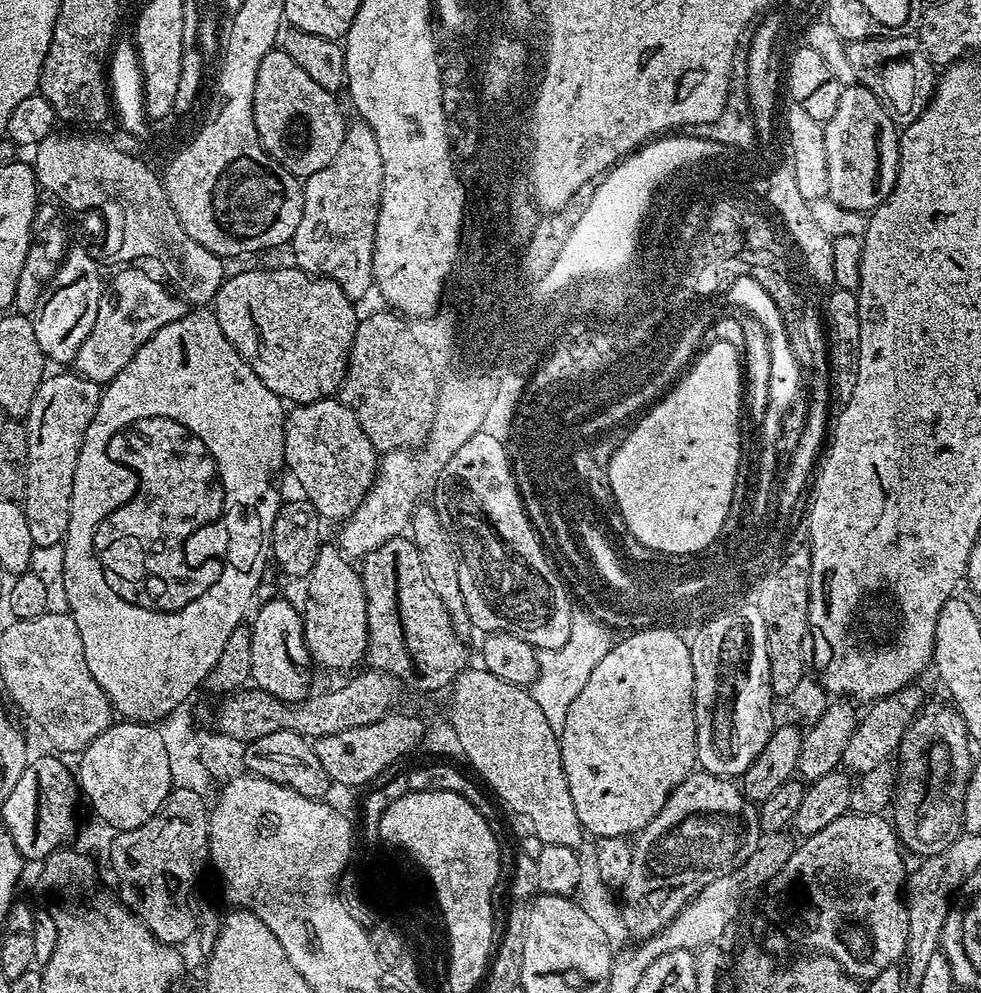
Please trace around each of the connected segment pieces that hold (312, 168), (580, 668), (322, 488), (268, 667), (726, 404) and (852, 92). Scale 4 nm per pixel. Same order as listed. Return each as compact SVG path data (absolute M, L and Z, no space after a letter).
M283 50L262 58L258 82L254 82L254 126L264 149L297 178L318 174L322 166L330 166L342 146L346 119L336 99Z
M578 610L572 615L570 636L563 646L543 649L539 653L539 673L535 682L530 685L530 691L556 735L560 735L565 729L571 703L582 692L583 686L586 686L595 666L598 666L598 662L613 646L613 642L606 638L608 630L609 627L592 614Z
M338 398L315 400L293 407L287 413L284 421L284 464L300 483L304 491L301 492L303 499L310 501L325 521L343 522L352 516L378 475L378 453L375 446L370 442L366 430L362 430L356 412L347 408Z
M268 600L260 609L255 609L250 620L252 645L250 662L252 663L251 683L269 692L274 698L285 702L295 702L309 695L312 684L312 672L308 669L310 657L304 641L304 617L301 609L288 600Z
M716 341L708 346L704 352L704 360L700 360L700 364L696 364L696 368L687 368L684 375L629 427L627 436L621 444L616 445L616 453L612 456L612 461L608 467L607 487L612 487L612 496L616 499L616 504L620 507L620 516L624 519L624 524L628 527L628 532L641 544L644 548L649 548L652 554L663 554L667 548L697 548L698 542L707 542L712 540L712 524L720 524L720 508L728 508L728 495L730 494L730 486L734 483L734 475L740 468L740 414L742 416L742 393L745 391L745 373L742 371L742 352L741 349L735 348L729 342Z
M857 82L841 87L834 118L823 121L826 134L827 196L846 210L868 214L890 194L900 161L898 125L871 90Z

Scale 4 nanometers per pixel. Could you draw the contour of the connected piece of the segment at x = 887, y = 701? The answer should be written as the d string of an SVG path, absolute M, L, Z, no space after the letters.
M915 683L907 684L894 694L883 696L881 700L867 705L868 713L859 717L854 734L850 734L850 742L846 742L842 757L843 767L849 773L861 774L879 764L889 763L897 755L906 730L916 721L916 715L926 703L923 690L916 687Z

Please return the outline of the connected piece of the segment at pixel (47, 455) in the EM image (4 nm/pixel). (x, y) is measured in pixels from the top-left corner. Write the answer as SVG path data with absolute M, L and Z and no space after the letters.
M75 371L57 372L60 372L57 376L45 375L26 417L28 469L22 503L26 522L30 522L30 538L35 546L64 543L70 522L70 498L74 490L78 454L90 422L94 422L102 391L101 385Z

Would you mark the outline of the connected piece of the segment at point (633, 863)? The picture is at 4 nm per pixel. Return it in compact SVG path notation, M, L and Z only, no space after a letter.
M693 770L693 772L672 791L670 798L666 798L666 806L662 806L662 810L658 810L656 817L638 833L634 843L631 845L632 857L630 858L630 874L626 877L624 888L620 890L620 899L624 901L629 928L637 932L640 938L647 938L653 936L655 932L662 931L662 929L694 899L702 890L702 886L710 886L710 882L714 882L714 878L722 878L722 874L726 874L730 870L737 868L742 862L746 862L746 858L750 858L750 854L754 854L754 850L760 843L761 835L760 814L757 805L745 796L743 787L741 787L735 779L726 776L715 776L703 770Z

